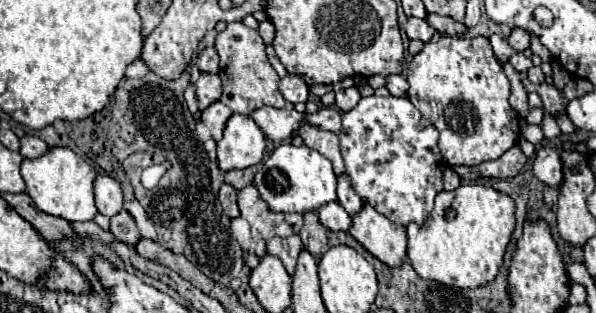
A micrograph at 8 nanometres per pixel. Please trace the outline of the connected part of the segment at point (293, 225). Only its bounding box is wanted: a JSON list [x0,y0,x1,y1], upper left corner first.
[238,184,302,268]

